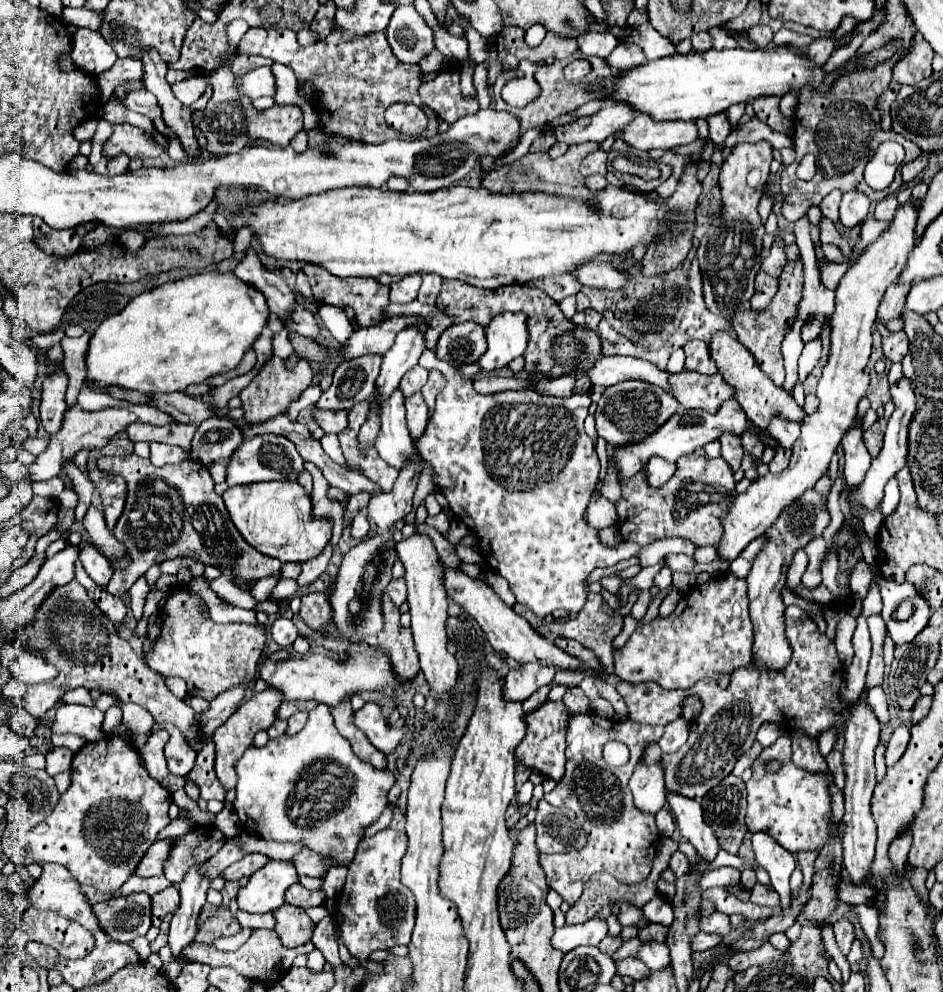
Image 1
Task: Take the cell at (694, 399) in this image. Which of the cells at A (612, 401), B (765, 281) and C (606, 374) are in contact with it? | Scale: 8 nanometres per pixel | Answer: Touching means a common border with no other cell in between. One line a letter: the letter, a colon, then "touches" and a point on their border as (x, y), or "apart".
A: touches (674, 398)
B: apart
C: touches (668, 381)

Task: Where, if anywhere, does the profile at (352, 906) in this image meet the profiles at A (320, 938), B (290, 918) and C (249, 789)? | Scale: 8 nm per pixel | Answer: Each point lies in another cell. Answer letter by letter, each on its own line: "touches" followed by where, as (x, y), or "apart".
A: touches (336, 924)
B: apart
C: touches (355, 851)

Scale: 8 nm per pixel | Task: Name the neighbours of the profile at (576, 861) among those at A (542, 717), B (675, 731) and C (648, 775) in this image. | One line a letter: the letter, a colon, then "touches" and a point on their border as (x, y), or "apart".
A: touches (565, 748)
B: touches (662, 734)
C: touches (632, 794)

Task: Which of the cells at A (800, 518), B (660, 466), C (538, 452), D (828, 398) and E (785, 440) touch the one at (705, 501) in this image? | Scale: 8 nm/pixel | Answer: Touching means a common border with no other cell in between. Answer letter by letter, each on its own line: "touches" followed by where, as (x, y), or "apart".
A: apart
B: touches (665, 481)
C: touches (661, 539)
D: touches (723, 516)
E: apart

